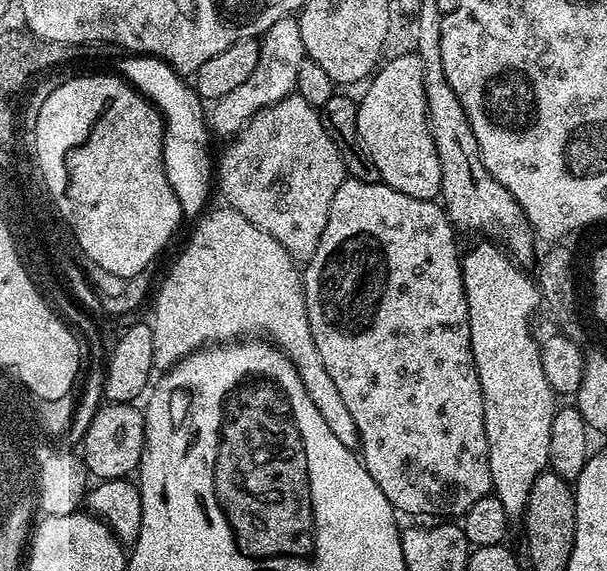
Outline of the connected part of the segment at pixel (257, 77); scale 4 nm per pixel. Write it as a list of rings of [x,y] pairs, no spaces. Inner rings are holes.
[[[292,16],[274,20],[274,24],[270,24],[270,28],[259,39],[259,44],[258,64],[254,68],[254,73],[239,88],[234,88],[234,92],[229,92],[217,102],[211,103],[211,133],[221,134],[224,140],[235,136],[255,114],[262,112],[262,108],[282,100],[296,89],[298,68],[302,68],[306,60],[299,21]]]

